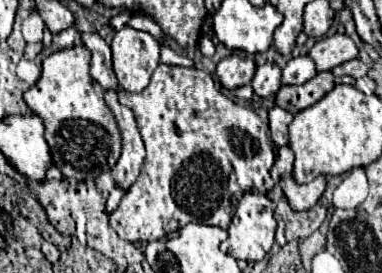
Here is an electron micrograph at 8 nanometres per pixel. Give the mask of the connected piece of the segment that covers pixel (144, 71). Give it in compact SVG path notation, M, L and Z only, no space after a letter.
M125 25L113 35L113 71L119 87L139 93L149 85L149 79L159 65L159 41L149 33Z

